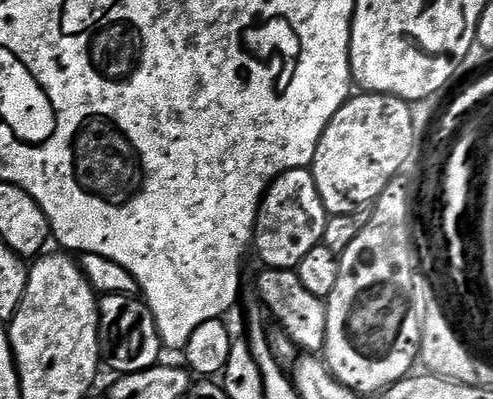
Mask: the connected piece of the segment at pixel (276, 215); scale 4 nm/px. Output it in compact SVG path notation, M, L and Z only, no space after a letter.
M310 168L289 170L278 176L264 194L255 223L254 255L264 260L267 268L298 269L301 258L323 243L327 211L317 194Z

